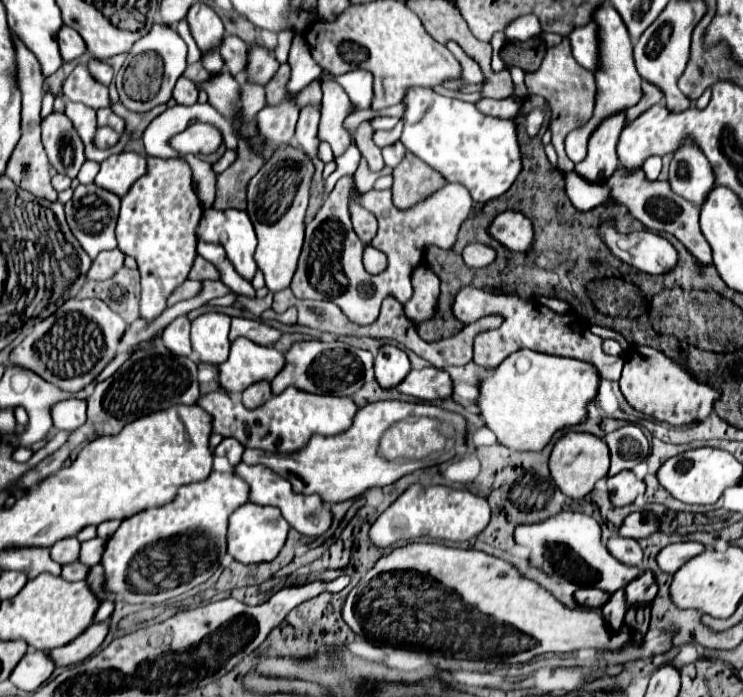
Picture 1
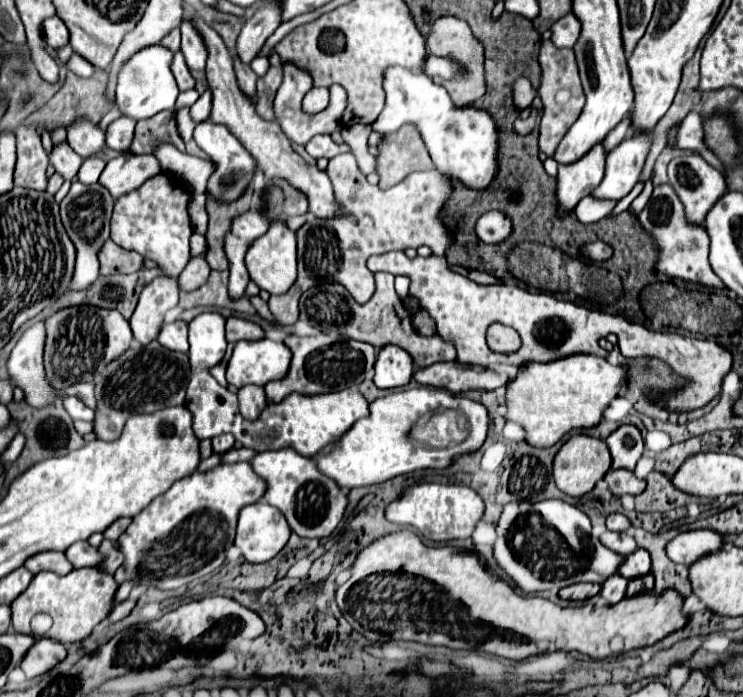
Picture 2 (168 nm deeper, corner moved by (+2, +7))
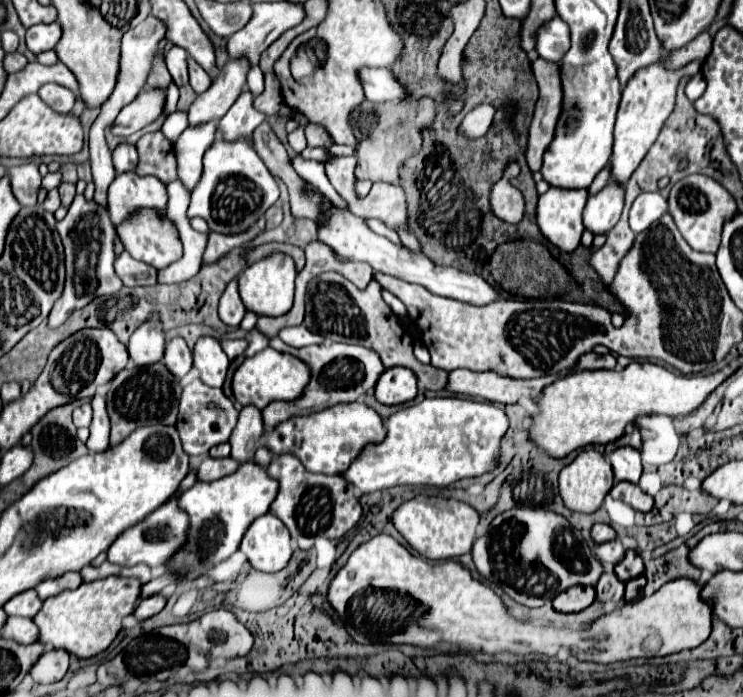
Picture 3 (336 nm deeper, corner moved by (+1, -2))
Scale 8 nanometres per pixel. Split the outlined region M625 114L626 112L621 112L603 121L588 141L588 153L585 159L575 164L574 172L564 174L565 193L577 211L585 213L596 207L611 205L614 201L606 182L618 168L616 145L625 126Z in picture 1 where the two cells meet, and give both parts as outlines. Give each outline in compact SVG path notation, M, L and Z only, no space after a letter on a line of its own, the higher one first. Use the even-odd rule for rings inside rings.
M621 112L603 121L588 141L588 153L583 161L576 163L574 172L585 182L607 182L618 168L616 145L625 126L625 114Z
M575 172L564 174L564 181L567 198L577 211L585 213L596 207L611 205L614 201L606 182L588 183Z

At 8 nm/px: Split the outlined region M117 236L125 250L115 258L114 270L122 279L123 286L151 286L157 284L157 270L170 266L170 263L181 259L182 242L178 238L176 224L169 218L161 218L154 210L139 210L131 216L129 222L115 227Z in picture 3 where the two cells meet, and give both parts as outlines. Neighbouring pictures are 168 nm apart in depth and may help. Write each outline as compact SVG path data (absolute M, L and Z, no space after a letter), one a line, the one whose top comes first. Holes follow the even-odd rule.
M139 210L131 216L129 222L119 224L115 229L125 251L128 251L137 261L148 263L156 270L168 267L170 263L182 257L182 242L178 238L176 224L169 218L161 218L154 210Z
M125 250L115 258L114 270L126 287L157 284L157 270L148 263L137 261Z

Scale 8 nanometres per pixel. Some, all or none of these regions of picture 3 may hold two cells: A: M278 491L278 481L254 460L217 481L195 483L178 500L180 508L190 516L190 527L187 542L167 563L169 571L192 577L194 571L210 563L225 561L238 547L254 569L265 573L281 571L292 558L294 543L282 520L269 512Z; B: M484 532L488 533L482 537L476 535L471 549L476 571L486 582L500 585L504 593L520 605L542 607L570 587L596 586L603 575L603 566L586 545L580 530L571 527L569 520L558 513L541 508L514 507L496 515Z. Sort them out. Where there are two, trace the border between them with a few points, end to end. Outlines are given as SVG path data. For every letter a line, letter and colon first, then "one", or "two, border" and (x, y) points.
A: two, border (269, 512), (259, 516), (246, 529), (242, 535), (240, 547)
B: one

